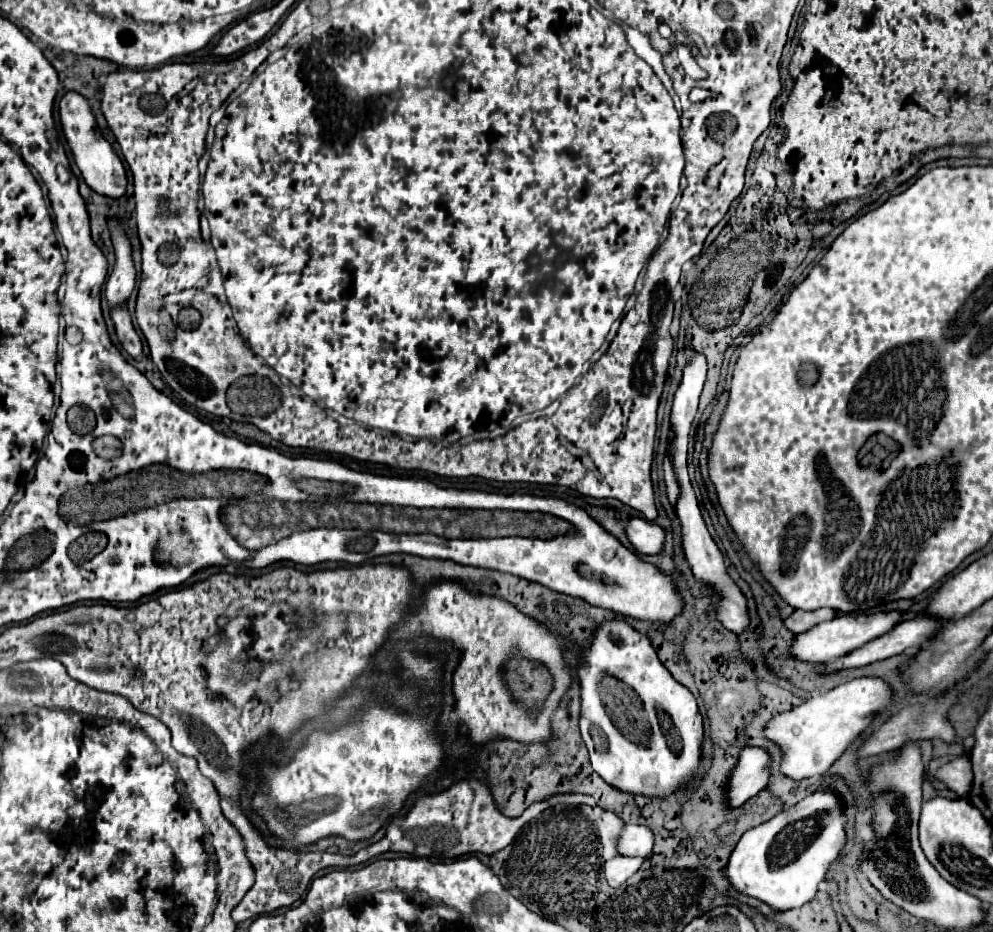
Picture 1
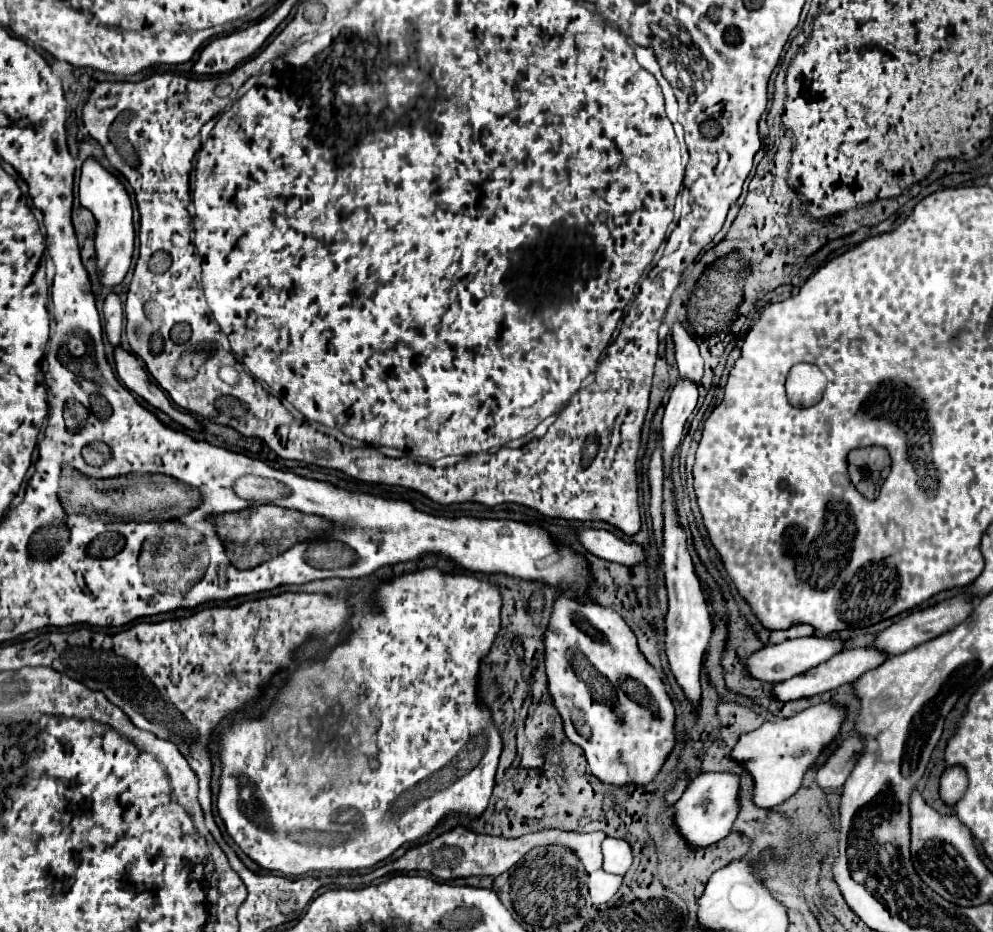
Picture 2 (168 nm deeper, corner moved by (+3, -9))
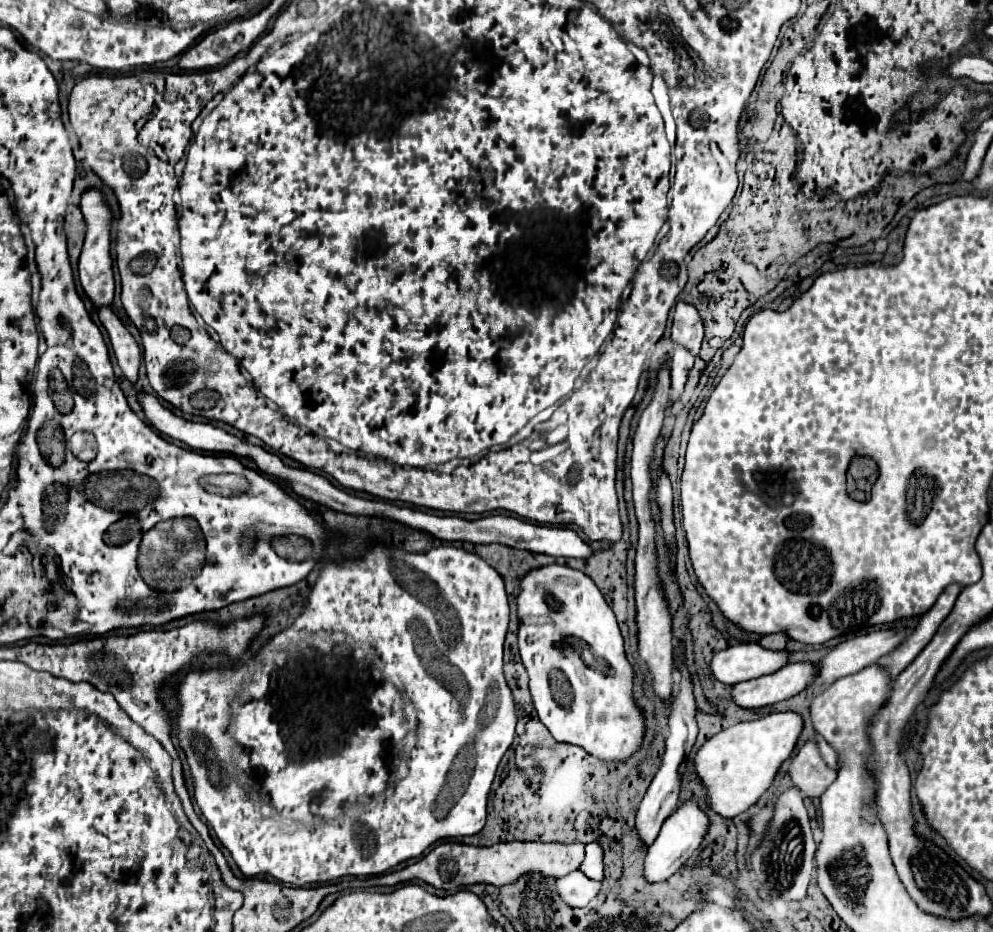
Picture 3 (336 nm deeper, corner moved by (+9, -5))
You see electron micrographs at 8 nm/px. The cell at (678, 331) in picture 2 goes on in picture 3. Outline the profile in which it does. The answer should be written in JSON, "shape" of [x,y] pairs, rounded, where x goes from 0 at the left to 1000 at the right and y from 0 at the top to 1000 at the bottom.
{"shape":[[[683,323],[681,334],[679,334],[675,364],[681,370],[691,372],[697,381],[703,381],[707,359],[709,359],[709,351],[707,351],[707,342],[705,342],[701,329],[697,329],[689,323]]]}

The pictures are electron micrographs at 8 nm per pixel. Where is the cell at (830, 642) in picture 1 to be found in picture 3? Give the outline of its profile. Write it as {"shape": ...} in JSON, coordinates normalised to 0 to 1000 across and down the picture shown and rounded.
{"shape":[[[745,690],[725,698],[717,707],[717,722],[731,735],[741,735],[783,720],[796,711],[796,698],[769,696],[765,690]]]}

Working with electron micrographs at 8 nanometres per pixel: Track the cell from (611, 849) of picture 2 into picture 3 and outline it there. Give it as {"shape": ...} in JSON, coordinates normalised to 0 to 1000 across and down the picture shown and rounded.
{"shape":[[[602,905],[590,907],[590,920],[584,928],[584,935],[588,935],[594,943],[606,943],[608,941],[608,913]]]}

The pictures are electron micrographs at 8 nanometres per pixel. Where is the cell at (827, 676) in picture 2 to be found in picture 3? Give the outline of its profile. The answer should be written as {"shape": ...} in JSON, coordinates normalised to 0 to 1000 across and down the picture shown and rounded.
{"shape":[[[796,711],[777,724],[739,735],[737,748],[745,759],[771,759],[796,750],[824,729],[824,711]]]}

